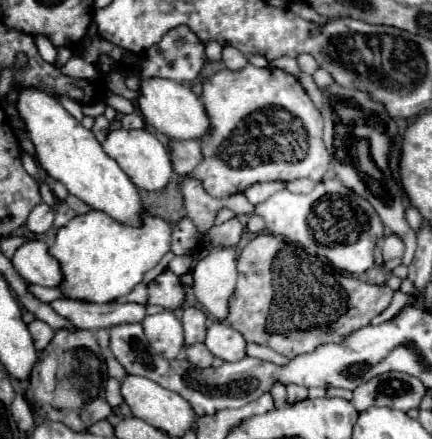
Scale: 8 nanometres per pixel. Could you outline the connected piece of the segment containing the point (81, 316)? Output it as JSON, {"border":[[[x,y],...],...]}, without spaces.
{"border":[[[54,300],[50,304],[60,316],[70,320],[76,328],[82,330],[98,330],[112,328],[124,322],[142,322],[146,316],[146,306],[136,302],[106,302],[106,304],[90,304],[78,300]]]}

